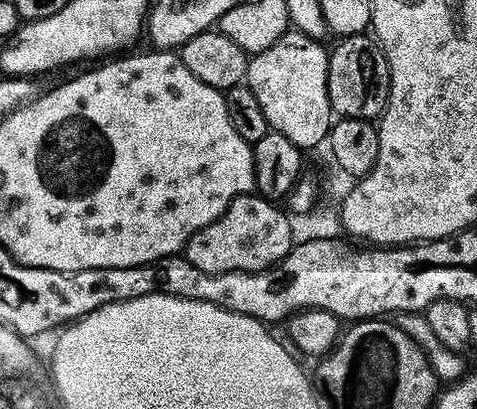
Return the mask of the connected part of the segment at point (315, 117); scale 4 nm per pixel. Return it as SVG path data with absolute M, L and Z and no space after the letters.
M289 29L284 36L280 36L280 40L276 40L276 44L272 44L272 48L264 48L264 52L253 55L250 58L250 63L246 69L246 80L244 85L251 90L252 94L256 96L256 101L260 104L262 112L264 112L264 118L267 121L269 129L282 136L286 136L288 140L292 140L292 144L299 147L303 152L309 152L313 146L318 146L327 141L330 127L332 125L332 111L330 108L330 101L328 100L328 60L330 59L327 47L322 47L323 43L319 39L312 36L304 36L304 32L300 32L296 29Z

